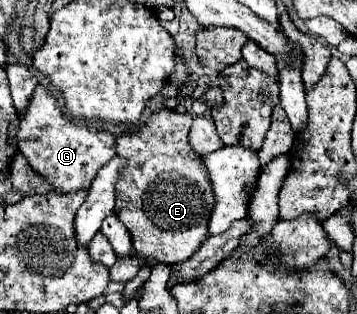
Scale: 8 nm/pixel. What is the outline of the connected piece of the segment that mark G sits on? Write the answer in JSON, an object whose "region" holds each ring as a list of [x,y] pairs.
{"region":[[[39,85],[33,93],[33,103],[29,103],[29,111],[21,115],[17,145],[29,165],[47,179],[53,191],[61,195],[89,189],[89,183],[93,181],[97,171],[115,157],[115,137],[105,131],[91,131],[85,123],[65,119],[59,101],[49,95],[43,85]]]}

